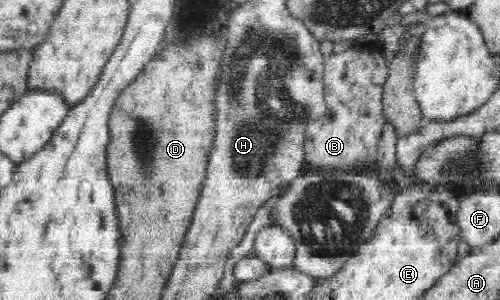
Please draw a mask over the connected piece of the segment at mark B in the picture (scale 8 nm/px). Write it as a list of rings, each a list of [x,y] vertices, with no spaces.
[[[357,46],[348,50],[340,49],[324,59],[324,102],[326,113],[313,121],[305,133],[305,161],[315,167],[335,170],[361,169],[376,161],[377,147],[383,133],[382,94],[387,77],[386,61],[379,49],[367,49]]]

